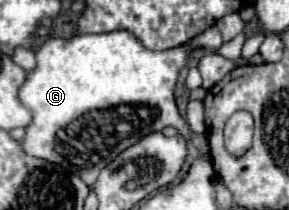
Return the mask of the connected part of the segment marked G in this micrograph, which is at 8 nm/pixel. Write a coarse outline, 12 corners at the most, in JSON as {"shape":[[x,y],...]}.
{"shape":[[217,26],[169,50],[129,30],[47,38],[23,150],[93,188],[175,126],[173,86]]}

